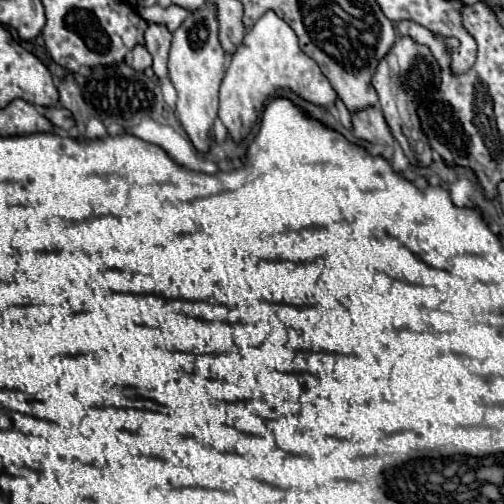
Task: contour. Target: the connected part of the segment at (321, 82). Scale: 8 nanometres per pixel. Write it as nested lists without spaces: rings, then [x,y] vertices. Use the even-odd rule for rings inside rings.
[[[270,10],[254,24],[252,30],[246,32],[242,44],[232,54],[230,68],[226,70],[220,86],[218,118],[228,128],[234,142],[242,142],[250,134],[256,124],[256,114],[264,112],[268,98],[272,98],[278,90],[290,90],[302,100],[322,108],[332,108],[338,98],[318,64],[300,50],[294,30]]]

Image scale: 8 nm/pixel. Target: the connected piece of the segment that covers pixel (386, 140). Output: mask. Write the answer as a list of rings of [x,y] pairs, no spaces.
[[[374,106],[374,108],[362,110],[358,114],[352,114],[352,124],[354,124],[354,134],[360,140],[384,146],[382,158],[386,158],[388,162],[392,160],[392,156],[394,156],[394,138],[388,130],[388,124],[386,124],[380,108]]]

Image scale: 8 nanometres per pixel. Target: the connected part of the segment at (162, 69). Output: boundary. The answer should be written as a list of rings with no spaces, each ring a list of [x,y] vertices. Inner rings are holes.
[[[150,24],[146,28],[146,48],[152,54],[152,70],[158,78],[168,76],[168,52],[170,52],[170,40],[172,34],[166,30],[166,26]]]

